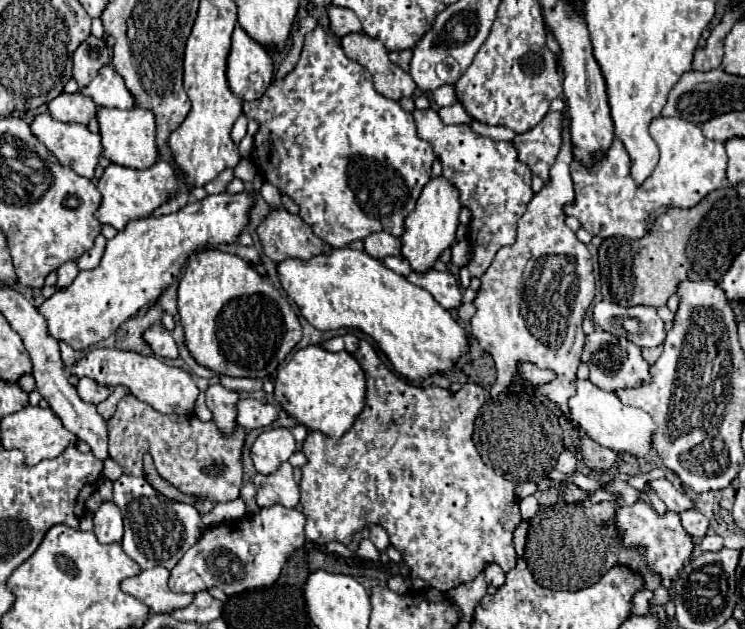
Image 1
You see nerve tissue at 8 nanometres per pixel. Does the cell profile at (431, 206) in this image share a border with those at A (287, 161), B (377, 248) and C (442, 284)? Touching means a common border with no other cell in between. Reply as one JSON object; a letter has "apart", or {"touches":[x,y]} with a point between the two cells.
{"A":{"touches":[414,207]},"B":{"touches":[401,245]},"C":{"touches":[422,268]}}

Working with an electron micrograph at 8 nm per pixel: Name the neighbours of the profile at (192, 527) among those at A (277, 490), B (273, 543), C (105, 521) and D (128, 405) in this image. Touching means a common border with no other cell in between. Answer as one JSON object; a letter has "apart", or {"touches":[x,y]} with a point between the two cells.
{"A":"apart","B":{"touches":[188,549]},"C":{"touches":[122,519]},"D":{"touches":[132,476]}}

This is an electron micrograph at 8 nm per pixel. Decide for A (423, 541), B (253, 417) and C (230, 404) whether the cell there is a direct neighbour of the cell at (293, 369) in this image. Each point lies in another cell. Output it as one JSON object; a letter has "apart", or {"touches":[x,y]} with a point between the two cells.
{"A":{"touches":[360,411]},"B":{"touches":[276,403]},"C":"apart"}

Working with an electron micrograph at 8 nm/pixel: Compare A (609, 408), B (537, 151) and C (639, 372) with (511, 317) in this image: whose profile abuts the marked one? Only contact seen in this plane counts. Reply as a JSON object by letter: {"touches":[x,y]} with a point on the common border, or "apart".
{"A":{"touches":[569,397]},"B":{"touches":[559,151]},"C":{"touches":[582,348]}}

